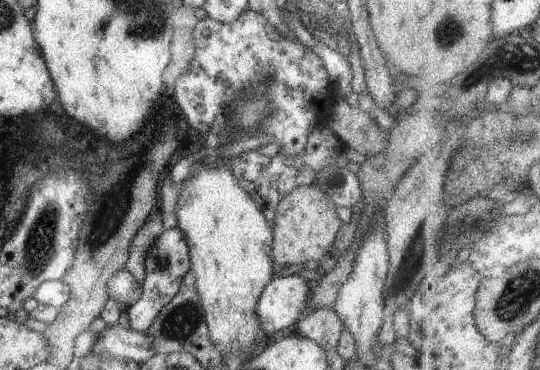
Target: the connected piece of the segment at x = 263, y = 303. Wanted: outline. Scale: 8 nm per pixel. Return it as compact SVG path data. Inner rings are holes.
M298 274L272 278L255 305L259 325L266 335L276 335L307 312L310 290Z

